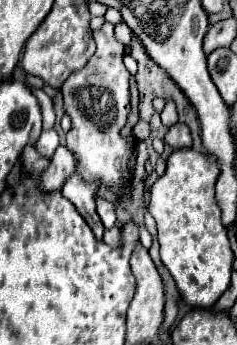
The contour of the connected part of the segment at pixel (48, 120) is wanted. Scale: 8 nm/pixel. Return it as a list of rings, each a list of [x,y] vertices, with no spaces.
[[[31,89],[31,91],[33,91],[33,95],[37,97],[37,101],[39,101],[39,105],[41,105],[41,113],[43,113],[43,129],[47,131],[47,129],[51,129],[51,127],[55,125],[53,101],[51,101],[51,97],[49,97],[45,91],[41,91],[41,89]]]

